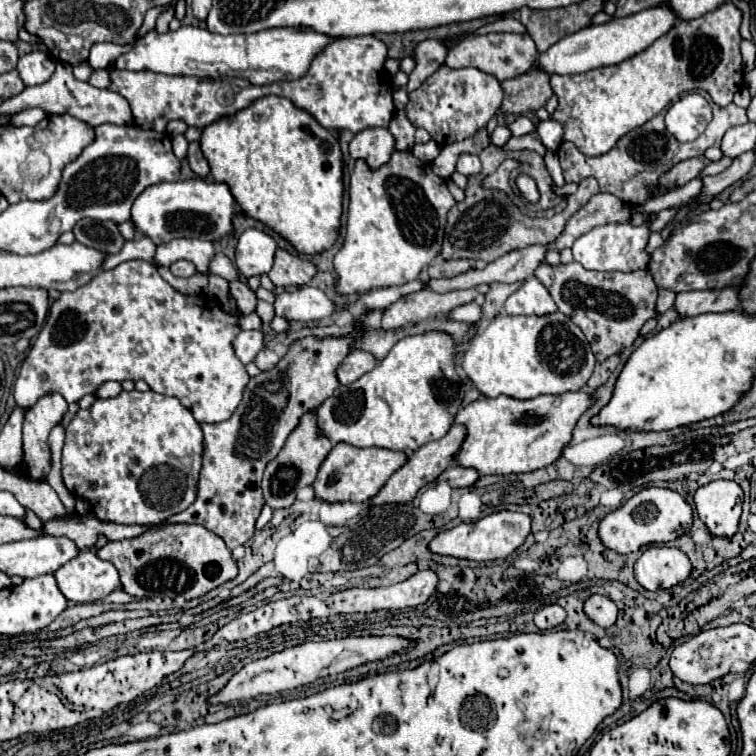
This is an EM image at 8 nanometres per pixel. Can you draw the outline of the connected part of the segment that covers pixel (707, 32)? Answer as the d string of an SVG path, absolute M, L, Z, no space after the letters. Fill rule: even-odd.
M725 2L717 10L697 18L697 20L683 20L677 26L673 26L667 34L659 36L647 50L619 62L613 66L601 66L587 70L583 74L575 76L551 76L551 88L555 96L559 98L559 106L553 114L553 120L557 120L563 126L563 140L573 142L579 152L585 156L601 156L609 152L615 142L631 132L633 128L645 124L653 116L657 116L673 98L677 98L681 92L689 90L705 90L711 94L711 100L719 106L727 106L733 100L733 94L743 84L743 66L741 66L741 12L735 8L735 4Z

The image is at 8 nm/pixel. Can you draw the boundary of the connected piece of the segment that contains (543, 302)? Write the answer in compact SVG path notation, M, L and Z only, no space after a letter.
M529 278L505 302L505 312L511 314L511 316L521 316L521 314L543 316L543 314L551 314L555 310L557 308L555 308L555 302L551 300L551 294L535 278Z

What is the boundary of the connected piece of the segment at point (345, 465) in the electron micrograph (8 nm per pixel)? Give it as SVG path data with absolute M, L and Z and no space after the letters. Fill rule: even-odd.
M345 442L333 446L333 450L323 460L319 474L313 482L315 496L325 502L365 502L371 500L389 480L389 476L407 462L405 452L387 448L357 448Z

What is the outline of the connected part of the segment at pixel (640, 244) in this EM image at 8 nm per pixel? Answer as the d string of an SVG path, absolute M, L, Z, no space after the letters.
M649 214L647 222L641 226L633 224L605 224L599 228L589 230L587 234L579 236L573 244L573 256L577 262L581 262L587 270L603 270L603 272L633 272L639 268L647 268L649 254L645 252L647 240L649 240L649 224L657 218L657 214Z

